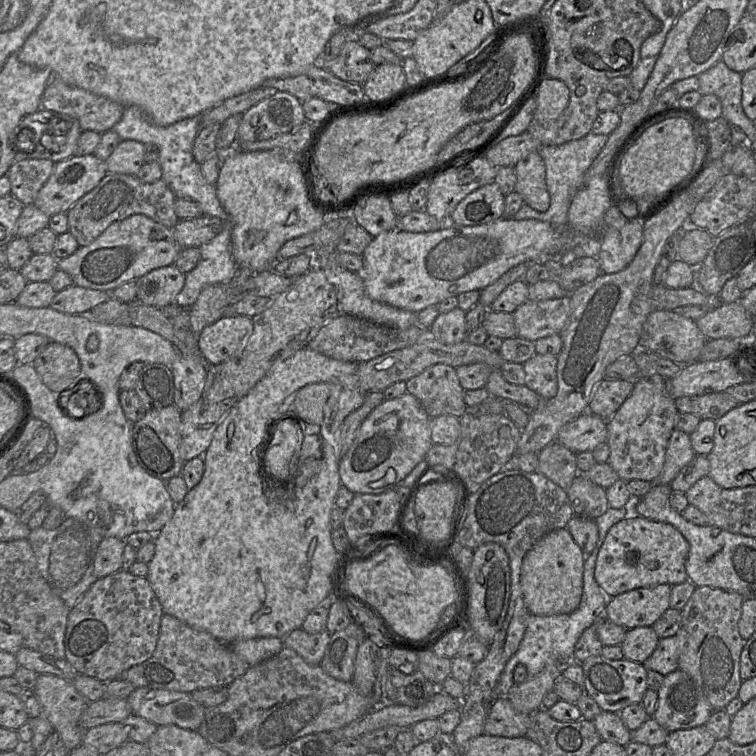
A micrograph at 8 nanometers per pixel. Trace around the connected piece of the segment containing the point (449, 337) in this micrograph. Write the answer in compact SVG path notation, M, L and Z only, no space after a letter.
M456 307L441 313L429 329L429 335L445 344L457 344L467 339L466 312Z

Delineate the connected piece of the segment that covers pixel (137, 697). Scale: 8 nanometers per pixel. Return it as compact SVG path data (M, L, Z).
M136 688L126 700L132 714L157 726L176 725L197 731L205 716L205 707L186 692Z

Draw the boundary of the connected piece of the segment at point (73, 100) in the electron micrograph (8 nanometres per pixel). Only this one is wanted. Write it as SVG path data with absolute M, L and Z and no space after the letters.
M53 77L46 87L41 106L43 109L76 118L83 131L103 134L121 119L125 107L87 90L70 86Z

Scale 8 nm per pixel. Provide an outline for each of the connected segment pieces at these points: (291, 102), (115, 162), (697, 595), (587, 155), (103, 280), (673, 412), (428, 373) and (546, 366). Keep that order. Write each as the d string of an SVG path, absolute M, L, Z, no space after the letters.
M277 91L242 114L237 143L275 138L290 132L306 121L302 101L296 96Z
M123 140L106 159L107 174L135 176L145 163L146 145L136 140Z
M710 586L696 587L693 594L681 609L681 623L678 632L678 668L688 674L702 690L714 710L722 710L738 696L742 684L740 676L740 656L745 641L738 629L745 598L734 591Z
M591 131L581 139L561 145L541 146L538 153L546 167L546 187L550 195L550 206L545 212L539 212L523 203L513 220L536 219L549 223L557 230L569 230L568 210L576 192L582 187L584 174L608 141L609 135L597 135Z
M135 214L124 220L113 222L98 238L87 246L81 246L72 255L59 260L58 269L68 273L77 286L110 292L126 282L137 280L148 272L173 265L181 247L173 231L143 214Z
M644 377L635 379L633 391L613 416L607 420L608 439L606 443L610 448L607 463L616 471L620 479L626 481L640 479L655 482L664 466L666 449L676 425L677 414L675 399L667 391L667 380L662 387L662 385L654 385L651 380Z
M438 363L406 381L407 392L415 396L428 415L433 418L451 414L460 418L467 412L465 390L460 384L456 368Z
M535 353L523 365L526 387L535 391L543 401L547 401L557 394L557 356Z

